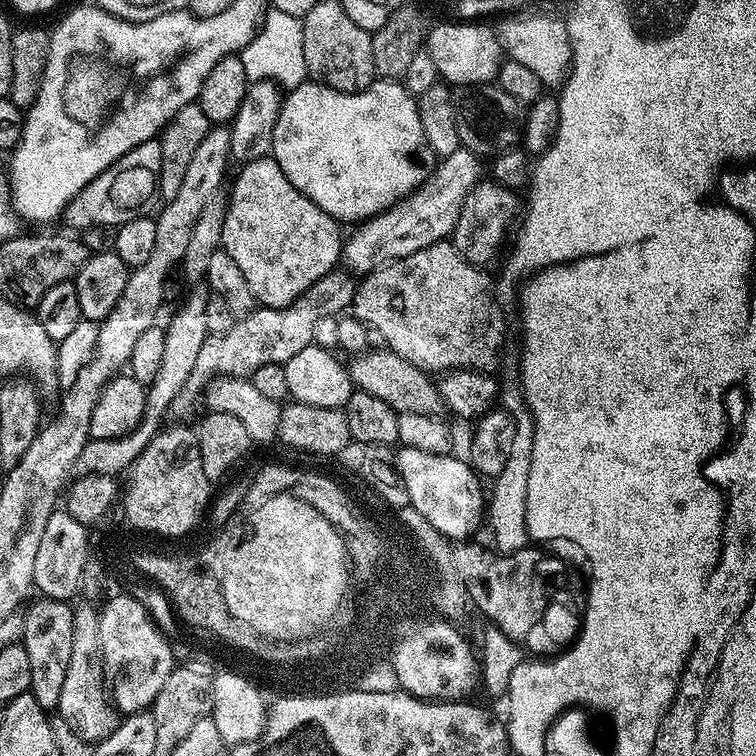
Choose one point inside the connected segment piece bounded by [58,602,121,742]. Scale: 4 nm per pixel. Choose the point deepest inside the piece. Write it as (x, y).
(85, 703)

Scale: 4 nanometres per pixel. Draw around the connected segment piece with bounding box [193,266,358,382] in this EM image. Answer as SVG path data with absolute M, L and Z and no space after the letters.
M337 266L322 274L314 286L306 289L294 302L285 308L266 308L258 306L249 316L241 316L232 329L221 336L208 335L199 351L193 377L200 382L207 381L213 374L251 377L258 366L285 364L294 354L306 350L314 338L314 326L318 318L339 317L340 312L349 311L356 297L358 280L352 272Z

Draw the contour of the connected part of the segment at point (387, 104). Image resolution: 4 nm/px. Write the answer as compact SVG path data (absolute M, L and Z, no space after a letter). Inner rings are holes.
M392 78L377 79L369 88L361 92L339 92L333 88L329 88L323 82L305 82L291 89L283 97L280 113L278 114L278 122L274 122L274 134L272 135L272 150L271 157L278 162L278 166L282 166L282 174L286 174L286 178L290 178L290 182L302 194L306 194L306 198L310 198L315 204L320 207L323 212L329 213L333 220L337 222L345 222L344 220L354 220L354 222L364 221L364 206L366 200L380 206L380 213L383 214L389 211L384 204L384 200L389 200L392 203L392 192L400 192L404 195L404 186L406 180L410 178L410 174L416 174L414 168L414 152L410 148L408 136L410 132L406 130L406 120L416 120L420 116L420 105L418 102L410 102L412 94L407 91L403 83L397 82Z

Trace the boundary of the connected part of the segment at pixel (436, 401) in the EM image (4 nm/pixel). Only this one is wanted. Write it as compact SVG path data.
M387 348L384 350L364 350L347 361L346 369L353 387L359 391L381 398L397 414L437 415L442 408L437 383L423 368L414 366L408 359Z

